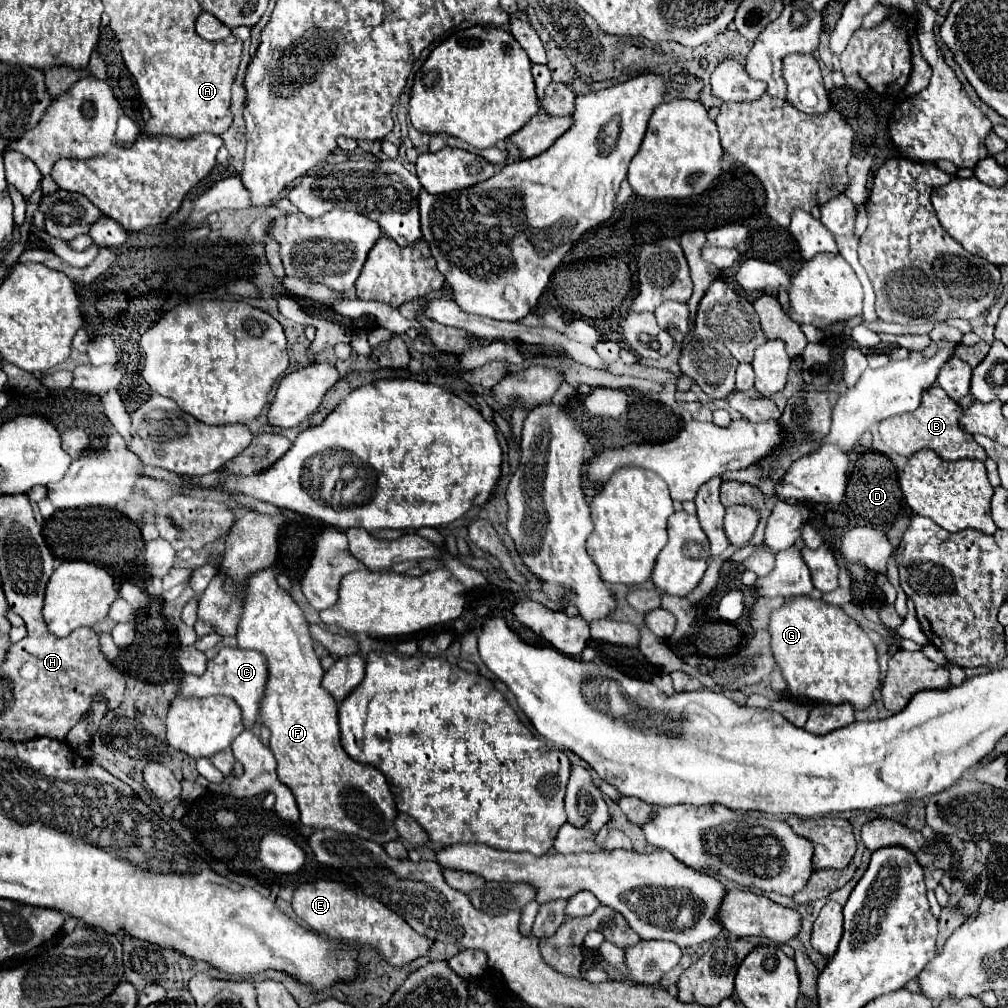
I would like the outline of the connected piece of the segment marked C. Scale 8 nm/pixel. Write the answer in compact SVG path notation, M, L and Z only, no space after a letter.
M221 648L213 660L209 660L207 672L203 676L187 674L181 682L179 694L183 696L215 696L223 694L233 698L243 710L245 728L253 728L259 716L259 698L263 698L263 690L267 686L267 660L257 650L241 650L241 648Z

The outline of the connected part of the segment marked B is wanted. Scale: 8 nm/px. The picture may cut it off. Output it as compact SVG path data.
M933 386L927 390L927 394L923 396L921 406L915 412L907 412L901 416L893 416L881 422L879 432L883 442L893 448L897 454L901 456L911 456L915 454L919 448L929 448L933 452L937 452L943 460L961 460L961 458L977 458L977 460L985 460L987 454L985 450L975 442L975 438L967 432L961 430L959 426L959 418L963 414L963 408L947 396L947 392L939 386Z

